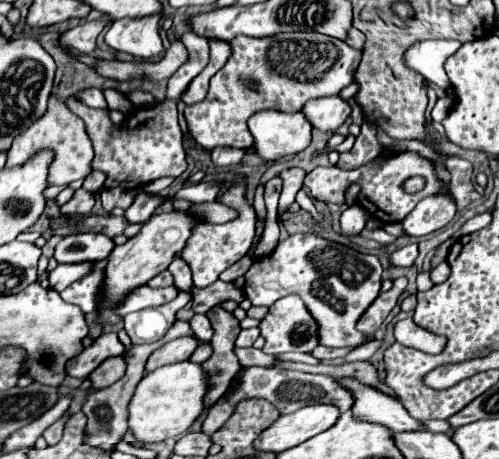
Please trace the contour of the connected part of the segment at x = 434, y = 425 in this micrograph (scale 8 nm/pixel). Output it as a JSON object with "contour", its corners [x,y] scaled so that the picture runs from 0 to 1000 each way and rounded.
{"contour":[[[856,915],[850,919],[850,932],[868,941],[882,941],[900,948],[910,939],[894,915]]]}

